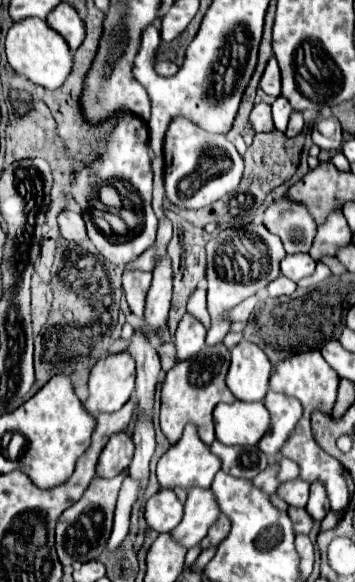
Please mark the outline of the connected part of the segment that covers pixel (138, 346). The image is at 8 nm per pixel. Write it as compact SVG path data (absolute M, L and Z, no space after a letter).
M136 326L136 332L130 340L130 346L128 346L128 352L134 356L136 360L136 396L138 396L138 416L148 416L152 418L152 408L154 408L154 390L158 386L158 374L160 374L160 358L158 358L158 352L154 348L154 344L138 330Z

